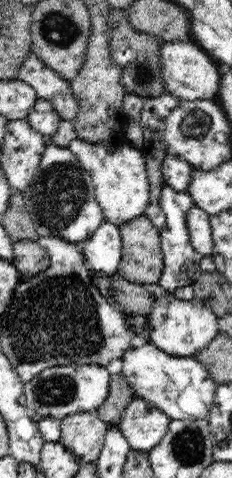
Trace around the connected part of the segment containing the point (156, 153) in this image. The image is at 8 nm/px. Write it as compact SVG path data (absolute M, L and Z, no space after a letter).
M169 93L161 94L159 97L149 98L144 100L143 109L137 121L142 127L144 135L142 152L147 157L147 173L150 182L150 202L145 210L145 215L153 222L153 225L159 230L165 225L165 214L160 206L160 197L162 190L165 187L164 177L162 176L161 166L164 157L167 155L167 144L164 138L165 119L167 116L183 103L183 100Z

